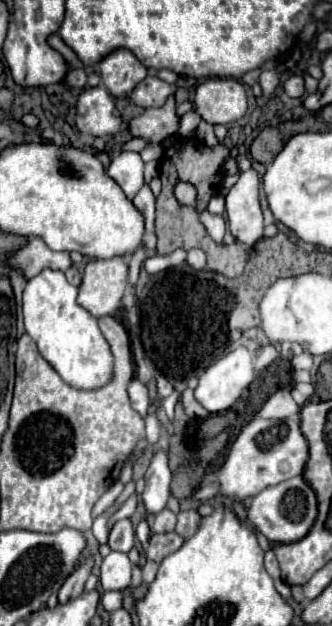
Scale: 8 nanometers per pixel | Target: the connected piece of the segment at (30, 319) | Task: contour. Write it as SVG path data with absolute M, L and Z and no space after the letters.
M46 269L32 277L24 289L24 325L36 341L42 357L58 375L76 389L94 389L110 381L112 353L98 329L98 319L76 303L78 287L70 285L62 271Z

